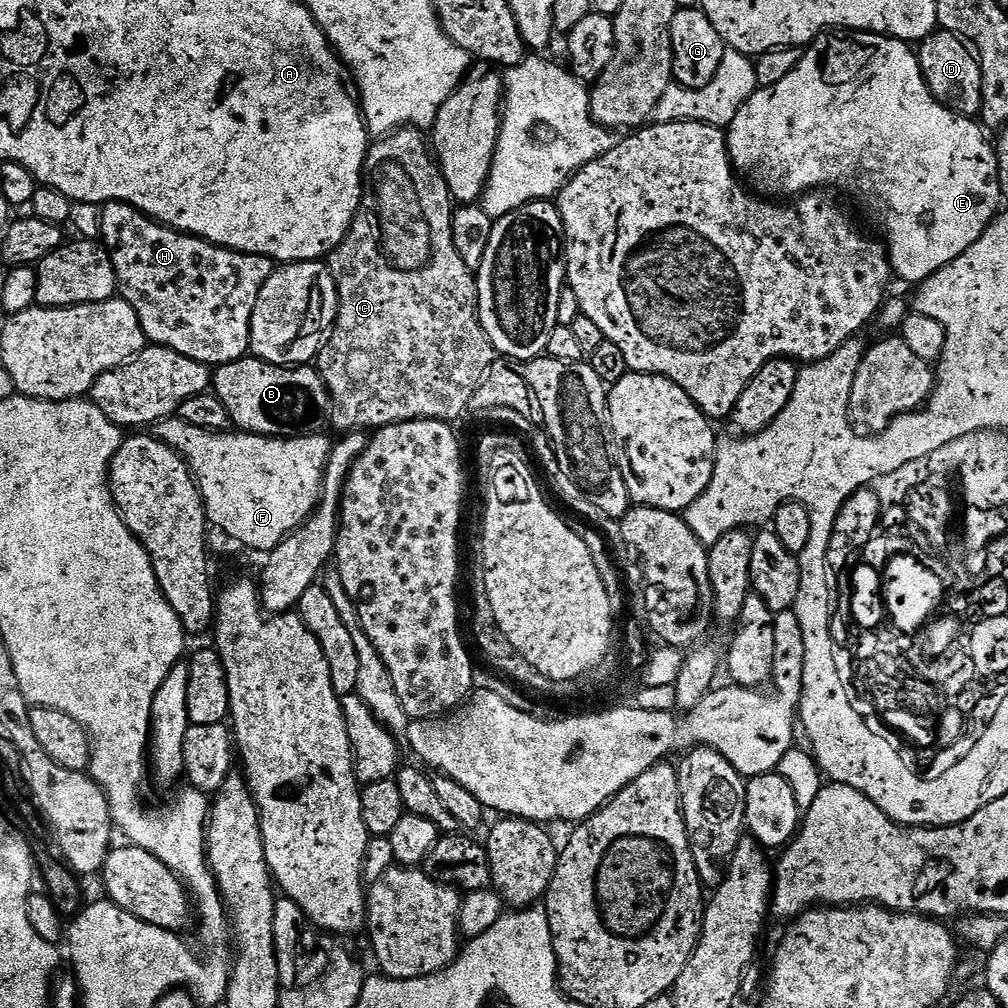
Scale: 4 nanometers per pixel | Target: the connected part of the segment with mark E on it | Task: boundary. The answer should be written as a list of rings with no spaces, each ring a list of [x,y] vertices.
[[[825,30],[803,49],[798,66],[769,88],[757,87],[756,93],[750,97],[734,114],[734,122],[726,129],[728,138],[728,154],[732,158],[732,167],[753,184],[757,193],[768,198],[784,198],[780,196],[799,197],[817,190],[832,190],[835,184],[848,184],[851,180],[860,180],[860,204],[868,211],[868,216],[880,227],[879,235],[888,249],[888,260],[892,271],[908,284],[923,285],[938,270],[942,270],[954,258],[958,258],[992,225],[1001,211],[1000,183],[998,182],[998,162],[993,141],[988,141],[985,129],[975,119],[959,116],[946,105],[938,103],[928,88],[920,69],[920,57],[912,52],[907,43],[894,40],[879,32],[858,32],[855,30]]]

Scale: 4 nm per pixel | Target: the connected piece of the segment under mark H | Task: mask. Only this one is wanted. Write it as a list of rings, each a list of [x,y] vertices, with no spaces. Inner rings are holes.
[[[132,204],[103,205],[100,213],[100,235],[104,247],[107,248],[110,258],[114,262],[119,295],[126,302],[130,302],[130,306],[134,306],[134,314],[138,314],[138,322],[142,322],[142,330],[145,337],[153,345],[161,348],[169,348],[178,354],[186,354],[186,358],[194,358],[198,362],[209,366],[229,364],[235,360],[243,360],[249,355],[252,342],[252,315],[254,314],[254,306],[258,302],[258,294],[262,290],[262,286],[266,286],[266,282],[272,277],[274,271],[273,261],[267,260],[264,256],[235,252],[229,248],[212,244],[209,240],[190,236],[187,232],[178,232],[175,228],[167,228],[164,224],[160,224],[156,220],[151,220],[149,216],[145,216],[144,213],[139,212]]]

